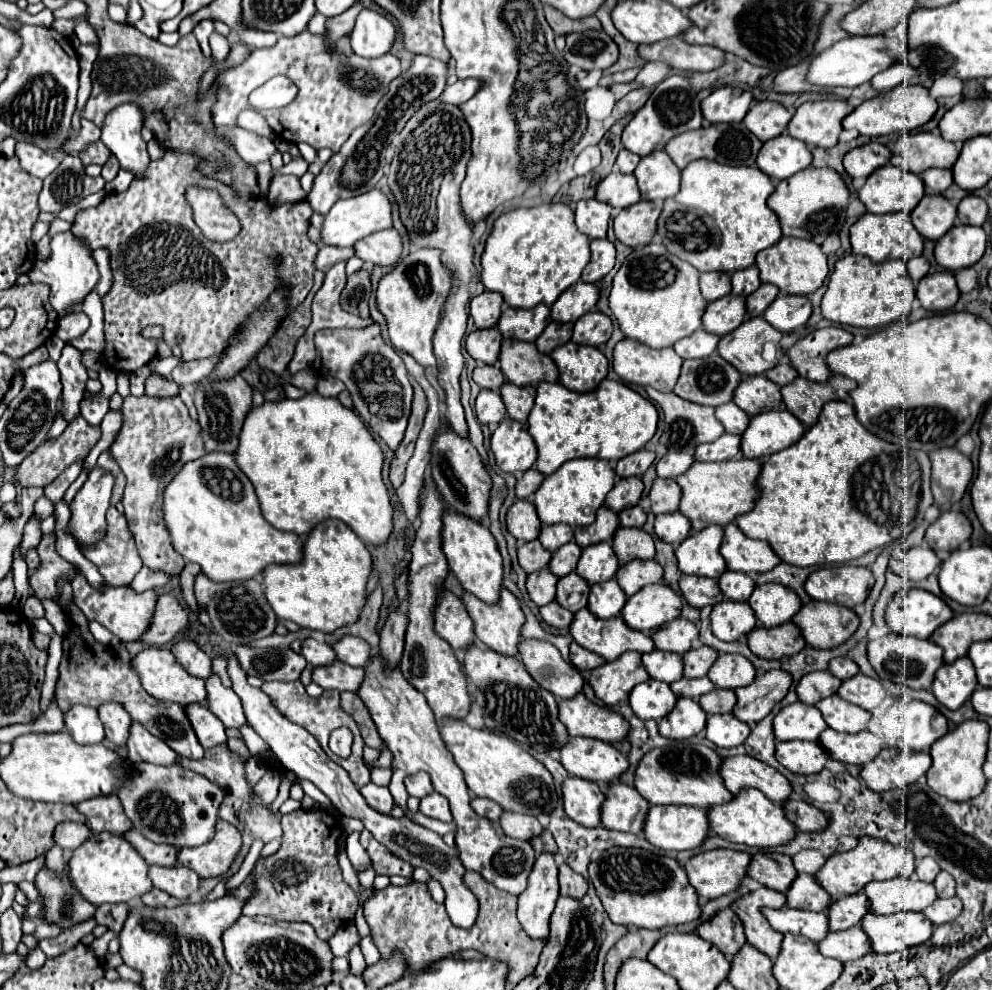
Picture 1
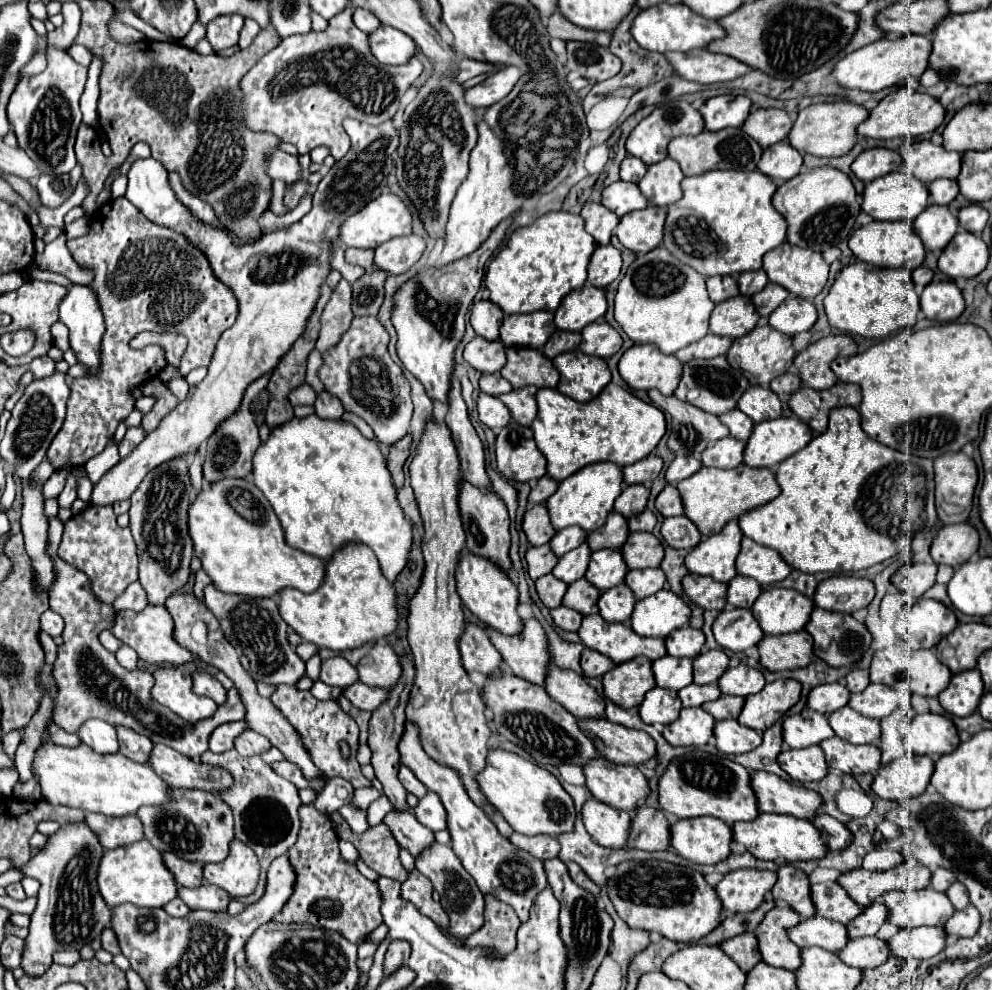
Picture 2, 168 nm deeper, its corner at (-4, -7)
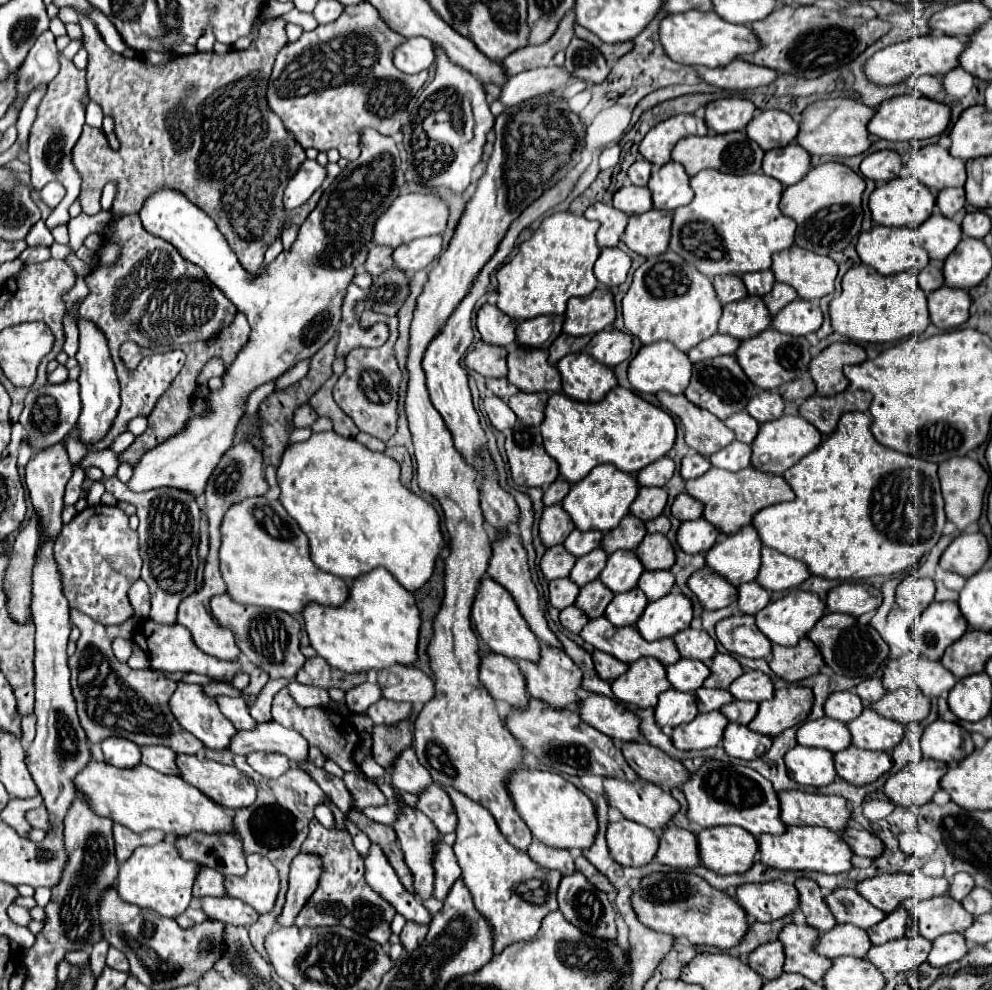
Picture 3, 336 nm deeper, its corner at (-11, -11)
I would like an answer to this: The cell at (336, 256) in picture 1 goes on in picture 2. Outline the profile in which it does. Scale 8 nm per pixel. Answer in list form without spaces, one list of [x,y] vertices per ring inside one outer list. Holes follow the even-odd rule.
[[[347,249],[345,259],[353,265],[361,265],[363,269],[371,271],[375,267],[373,263],[373,249]]]

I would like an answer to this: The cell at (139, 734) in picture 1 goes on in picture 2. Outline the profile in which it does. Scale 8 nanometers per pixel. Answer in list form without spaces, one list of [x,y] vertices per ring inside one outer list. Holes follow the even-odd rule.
[[[155,745],[149,765],[175,789],[201,789],[221,793],[233,785],[233,777],[227,773],[227,769],[199,763],[167,745]]]

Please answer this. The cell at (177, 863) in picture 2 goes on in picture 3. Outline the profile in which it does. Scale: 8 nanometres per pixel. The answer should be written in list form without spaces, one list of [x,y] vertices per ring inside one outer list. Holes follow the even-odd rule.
[[[200,867],[198,877],[194,881],[194,897],[204,897],[204,895],[212,895],[212,897],[222,897],[224,885],[222,885],[222,873],[210,869],[210,867]]]

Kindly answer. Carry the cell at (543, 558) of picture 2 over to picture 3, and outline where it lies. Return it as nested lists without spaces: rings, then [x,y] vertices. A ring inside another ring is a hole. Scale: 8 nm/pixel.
[[[554,545],[540,559],[540,571],[548,581],[552,581],[552,579],[568,577],[574,563],[576,563],[574,555],[570,555],[562,545]]]

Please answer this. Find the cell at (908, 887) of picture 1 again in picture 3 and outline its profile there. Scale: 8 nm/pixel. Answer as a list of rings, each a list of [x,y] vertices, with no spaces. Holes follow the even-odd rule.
[[[948,895],[922,901],[906,899],[902,905],[910,911],[910,915],[916,917],[920,935],[930,941],[944,933],[962,933],[974,921],[974,917]]]

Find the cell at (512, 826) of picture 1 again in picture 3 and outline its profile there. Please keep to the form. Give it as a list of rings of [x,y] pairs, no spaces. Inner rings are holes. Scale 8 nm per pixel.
[[[532,841],[530,847],[528,847],[528,855],[530,855],[530,859],[532,859],[534,863],[538,863],[540,867],[556,869],[556,871],[560,871],[562,875],[574,873],[574,861],[572,861],[570,851],[554,849],[554,847],[548,847],[548,845],[544,845],[544,843]]]

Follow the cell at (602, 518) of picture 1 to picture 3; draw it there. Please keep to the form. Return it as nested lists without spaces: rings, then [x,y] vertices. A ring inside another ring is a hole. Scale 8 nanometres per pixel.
[[[626,515],[624,521],[616,529],[604,533],[602,549],[608,555],[614,553],[614,551],[618,551],[618,549],[634,551],[638,547],[638,543],[644,539],[644,535],[646,535],[644,523],[638,517],[634,517],[634,515]]]

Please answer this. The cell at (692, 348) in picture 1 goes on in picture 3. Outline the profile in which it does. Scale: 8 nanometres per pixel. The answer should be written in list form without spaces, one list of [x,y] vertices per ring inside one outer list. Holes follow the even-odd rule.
[[[714,333],[710,339],[702,341],[694,349],[690,349],[688,357],[692,363],[698,363],[702,359],[710,359],[710,357],[718,357],[718,355],[734,355],[738,347],[740,347],[738,339],[722,335],[722,333]]]

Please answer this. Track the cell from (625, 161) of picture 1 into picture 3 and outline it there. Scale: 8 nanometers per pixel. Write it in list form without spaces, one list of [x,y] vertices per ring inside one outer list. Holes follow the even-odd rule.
[[[638,159],[638,161],[628,169],[628,179],[630,179],[632,185],[646,187],[646,185],[648,185],[648,179],[650,179],[650,173],[652,173],[652,165],[650,165],[646,159]]]

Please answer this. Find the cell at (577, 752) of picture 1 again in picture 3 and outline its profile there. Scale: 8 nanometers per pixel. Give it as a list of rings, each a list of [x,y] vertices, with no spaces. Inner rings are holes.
[[[604,779],[604,795],[608,805],[618,809],[626,819],[638,821],[654,831],[662,831],[678,811],[678,801],[660,785],[648,781]]]

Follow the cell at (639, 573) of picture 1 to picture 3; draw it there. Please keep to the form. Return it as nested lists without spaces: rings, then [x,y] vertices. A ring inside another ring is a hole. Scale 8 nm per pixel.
[[[644,571],[638,587],[642,587],[648,601],[656,601],[674,589],[674,575],[670,571]]]

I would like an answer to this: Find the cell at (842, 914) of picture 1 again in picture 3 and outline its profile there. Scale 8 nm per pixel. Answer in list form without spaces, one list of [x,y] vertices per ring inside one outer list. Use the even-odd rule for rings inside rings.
[[[898,907],[898,909],[894,909],[890,915],[886,915],[878,925],[872,925],[866,933],[868,933],[872,945],[882,945],[882,943],[886,943],[886,941],[904,937],[906,921],[908,921],[906,909]]]

